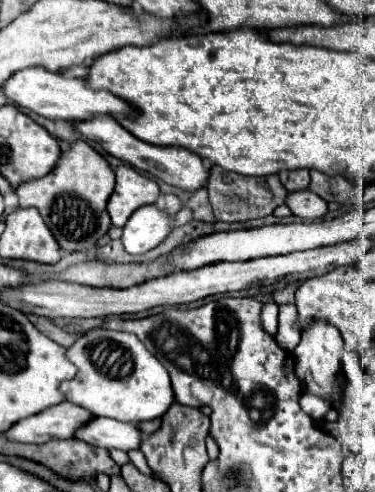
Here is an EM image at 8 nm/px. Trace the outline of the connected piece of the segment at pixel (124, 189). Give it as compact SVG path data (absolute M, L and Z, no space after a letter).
M120 164L114 174L116 186L108 200L108 214L112 218L112 226L124 226L134 210L156 202L160 188L154 180L138 174L128 164Z

